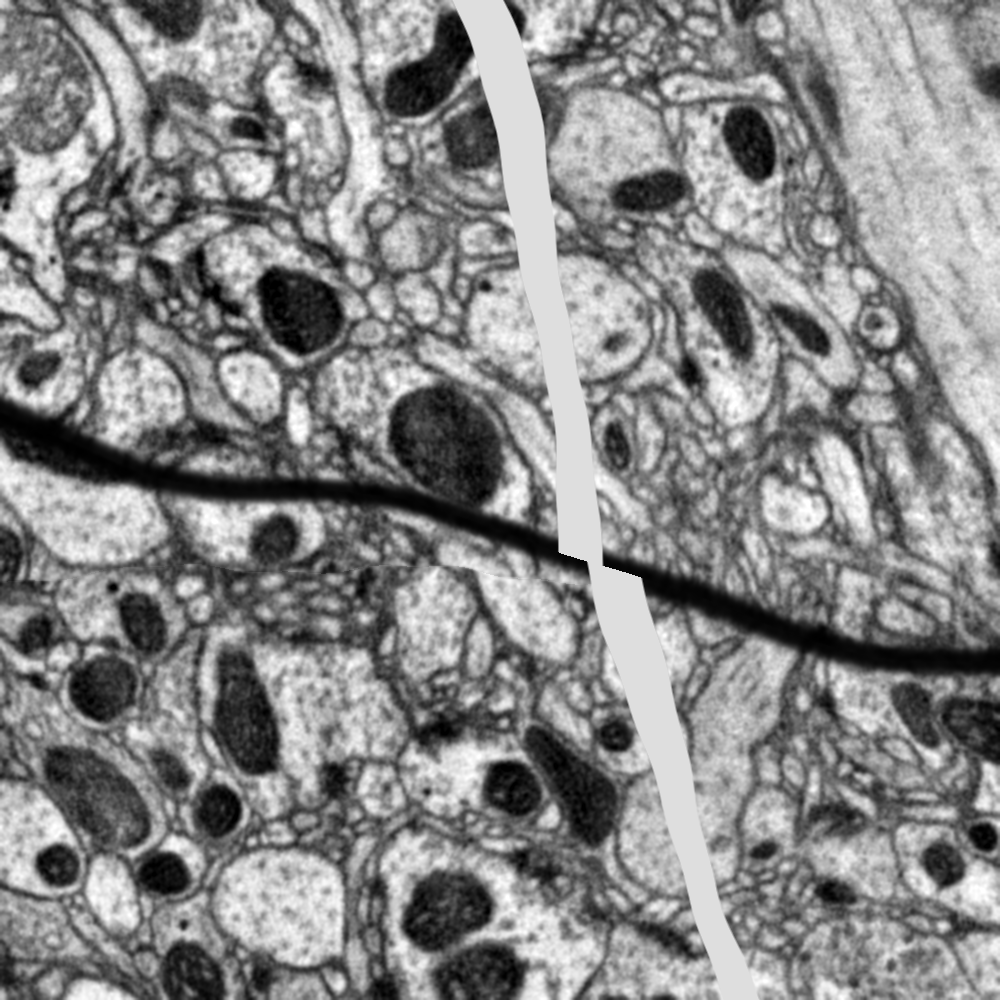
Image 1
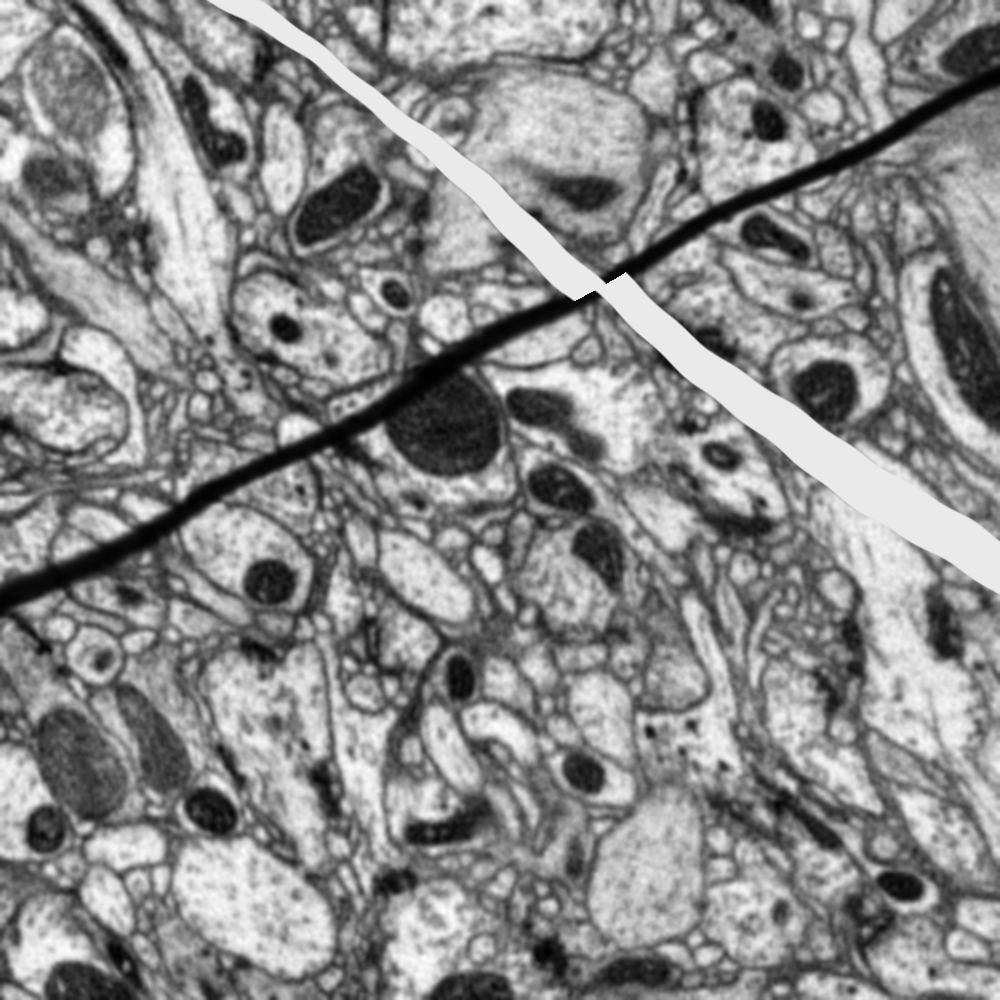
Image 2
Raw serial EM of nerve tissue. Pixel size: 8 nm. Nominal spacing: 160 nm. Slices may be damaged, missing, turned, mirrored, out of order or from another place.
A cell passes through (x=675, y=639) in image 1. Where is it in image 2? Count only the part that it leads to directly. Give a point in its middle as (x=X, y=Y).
(x=605, y=710)

